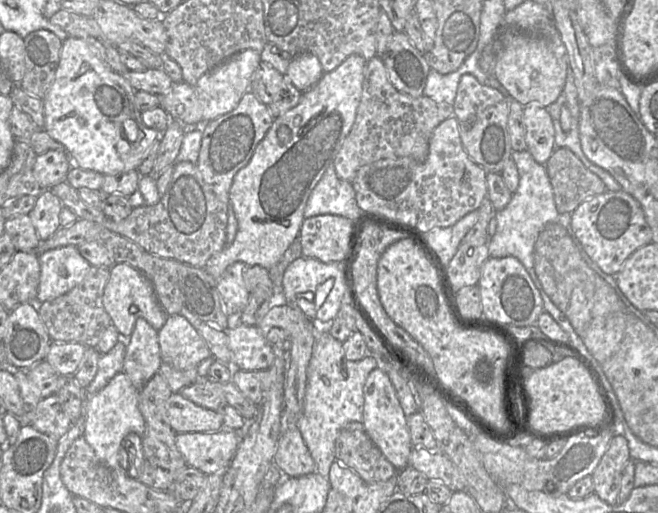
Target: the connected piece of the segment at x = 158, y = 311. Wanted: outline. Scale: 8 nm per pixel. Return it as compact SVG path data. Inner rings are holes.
M114 264L103 293L103 305L111 318L112 325L126 340L132 333L137 320L145 320L154 330L159 331L168 315L159 305L152 283L136 268L125 264Z

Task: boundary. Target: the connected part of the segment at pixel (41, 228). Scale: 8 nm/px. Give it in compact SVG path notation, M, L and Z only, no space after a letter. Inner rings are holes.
M44 190L36 198L35 206L28 216L40 241L47 240L61 228L59 215L63 208L60 199L49 190Z

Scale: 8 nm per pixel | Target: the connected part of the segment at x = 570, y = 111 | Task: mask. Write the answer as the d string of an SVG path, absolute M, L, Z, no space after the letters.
M569 68L562 92L554 103L546 107L546 110L555 128L556 148L565 148L576 154L591 172L602 179L608 192L617 191L619 187L612 175L591 163L582 151L579 138L580 103L574 77Z

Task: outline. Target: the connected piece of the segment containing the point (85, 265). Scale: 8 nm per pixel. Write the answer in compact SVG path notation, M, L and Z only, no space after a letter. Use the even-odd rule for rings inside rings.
M65 246L47 250L43 253L38 254L38 259L40 264L40 281L38 286L38 293L35 302L29 302L36 305L65 295L74 287L76 287L92 268L92 266L82 257L82 255L79 254L76 246Z

